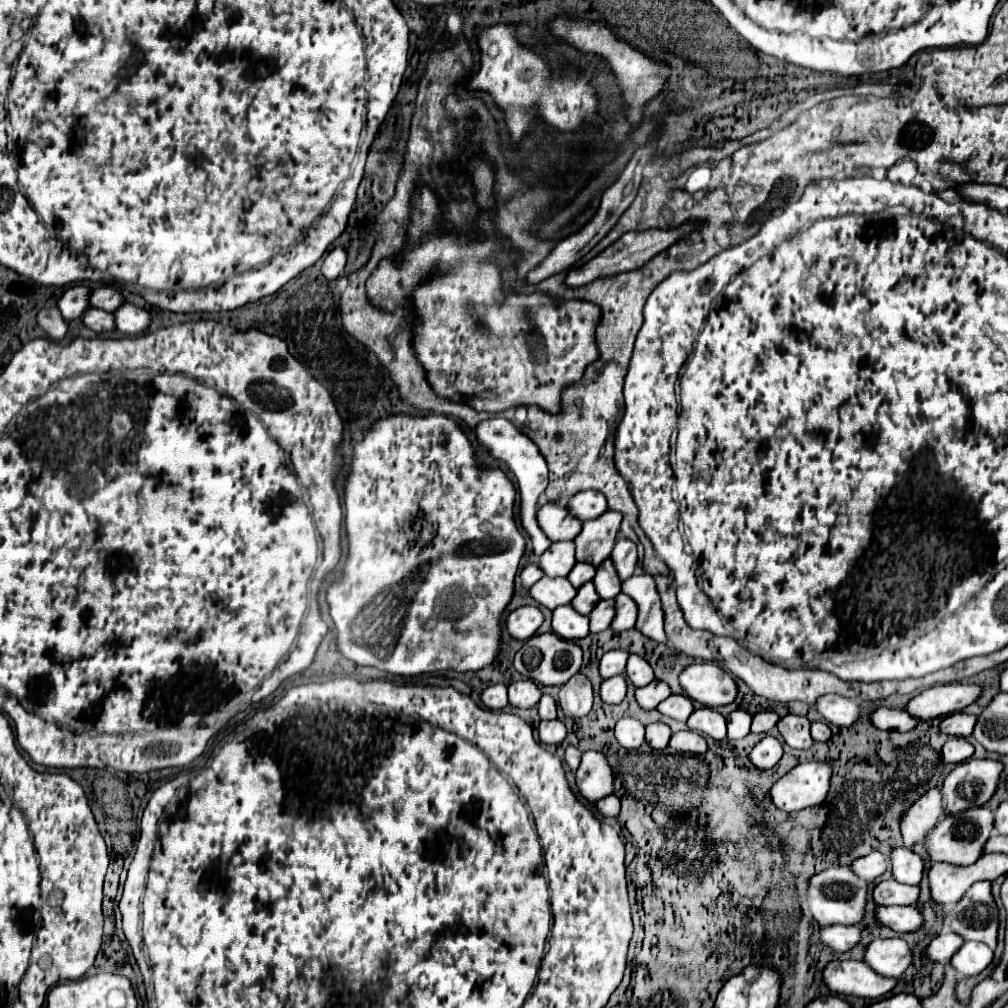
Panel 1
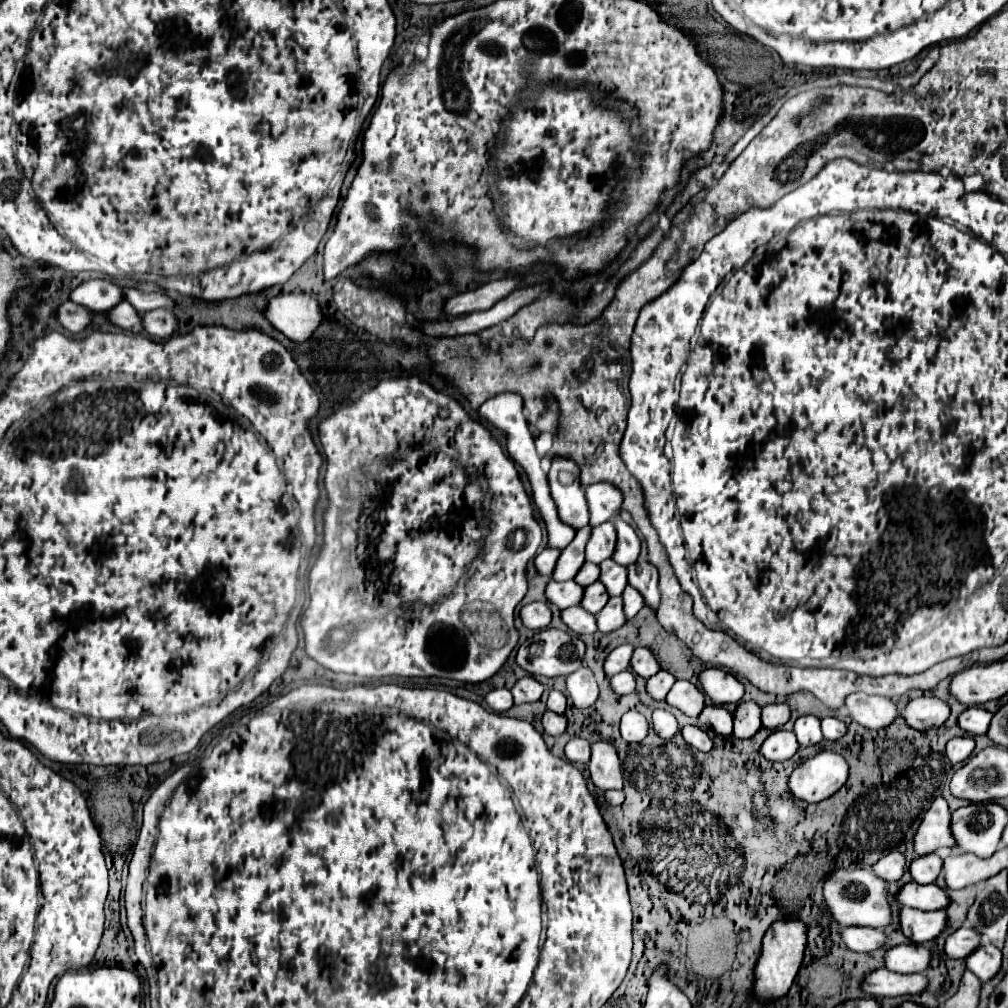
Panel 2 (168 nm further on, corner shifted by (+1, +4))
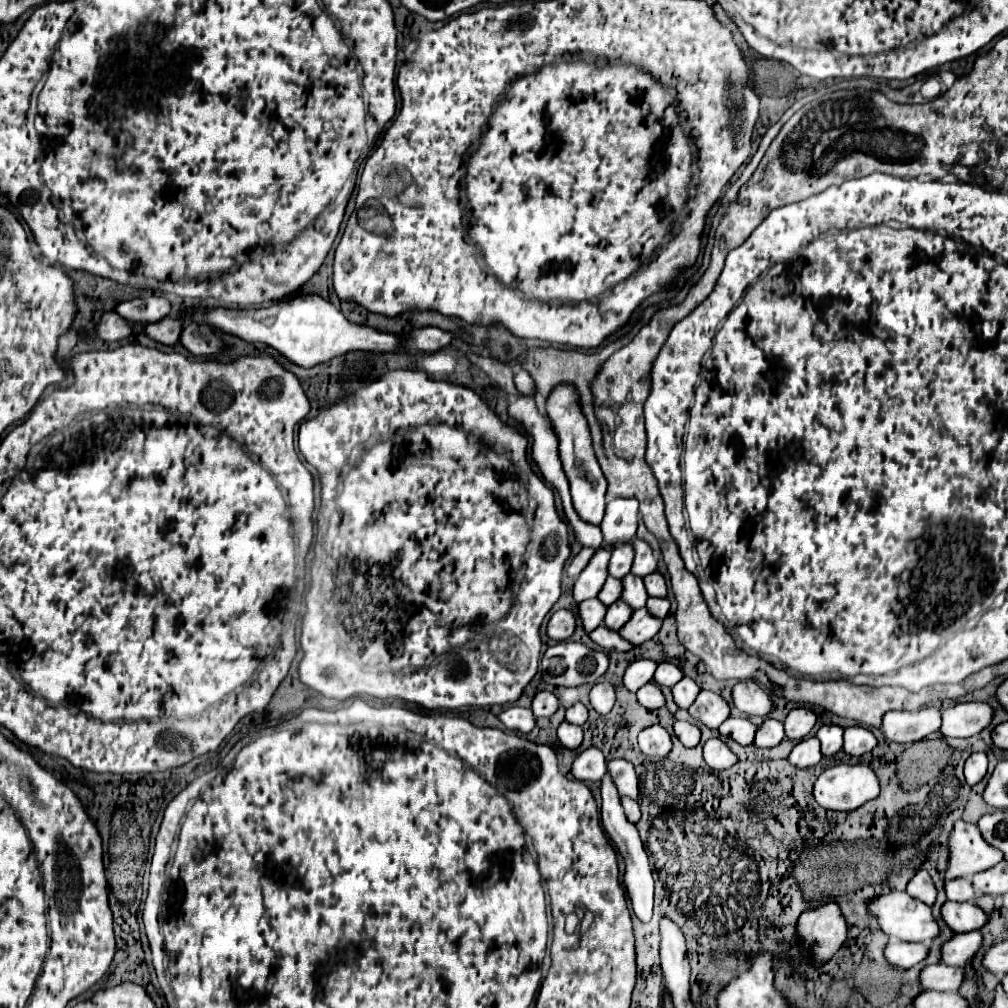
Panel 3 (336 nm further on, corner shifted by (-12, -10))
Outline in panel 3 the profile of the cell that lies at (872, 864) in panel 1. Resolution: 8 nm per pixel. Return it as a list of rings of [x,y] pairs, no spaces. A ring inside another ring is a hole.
[[[917,870],[917,872],[913,874],[913,878],[909,880],[905,892],[907,892],[909,896],[925,902],[927,906],[931,906],[931,904],[935,902],[935,898],[937,898],[937,890],[935,890],[935,886],[933,886],[931,876],[927,874],[927,870]]]

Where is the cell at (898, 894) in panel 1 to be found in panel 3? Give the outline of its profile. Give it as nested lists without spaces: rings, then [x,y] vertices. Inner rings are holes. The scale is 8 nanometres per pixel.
[[[945,902],[941,906],[941,920],[953,932],[971,932],[987,922],[987,914],[973,902]]]

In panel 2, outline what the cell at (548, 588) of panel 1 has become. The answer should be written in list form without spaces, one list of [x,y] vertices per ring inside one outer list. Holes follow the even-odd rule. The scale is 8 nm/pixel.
[[[552,580],[546,586],[548,602],[558,606],[560,610],[566,610],[570,606],[578,606],[582,602],[582,596],[584,596],[584,588],[578,586],[574,580],[568,580],[568,582]]]

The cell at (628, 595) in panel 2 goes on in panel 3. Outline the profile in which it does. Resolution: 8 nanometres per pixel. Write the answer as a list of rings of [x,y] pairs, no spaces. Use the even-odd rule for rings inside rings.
[[[649,598],[647,600],[647,610],[651,610],[651,614],[655,618],[665,618],[669,614],[669,600],[667,598]]]

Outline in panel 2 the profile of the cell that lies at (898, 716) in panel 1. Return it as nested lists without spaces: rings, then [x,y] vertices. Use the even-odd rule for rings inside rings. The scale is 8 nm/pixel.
[[[920,696],[908,702],[904,710],[904,720],[916,730],[940,728],[950,716],[948,702],[934,696]]]

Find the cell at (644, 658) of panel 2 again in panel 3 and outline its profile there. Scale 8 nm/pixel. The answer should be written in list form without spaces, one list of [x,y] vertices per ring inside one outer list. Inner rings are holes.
[[[661,662],[661,664],[657,666],[657,670],[655,670],[653,682],[659,684],[659,686],[671,688],[671,686],[675,686],[681,678],[683,678],[683,674],[681,674],[681,670],[679,670],[675,664],[671,664],[671,662]]]

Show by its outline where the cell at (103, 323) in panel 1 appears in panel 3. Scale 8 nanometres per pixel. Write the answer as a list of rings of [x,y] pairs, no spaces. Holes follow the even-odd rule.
[[[165,316],[159,322],[145,324],[143,330],[151,340],[155,340],[159,344],[165,344],[165,346],[171,346],[171,344],[175,344],[179,340],[179,334],[183,330],[183,320],[173,318],[173,316]]]

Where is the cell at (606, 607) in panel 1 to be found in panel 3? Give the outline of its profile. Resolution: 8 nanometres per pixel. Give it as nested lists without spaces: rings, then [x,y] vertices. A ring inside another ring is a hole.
[[[641,608],[641,610],[635,610],[631,620],[619,630],[621,636],[625,636],[625,640],[633,646],[637,644],[643,644],[645,640],[651,640],[661,628],[661,620],[659,618],[653,618],[647,608]]]

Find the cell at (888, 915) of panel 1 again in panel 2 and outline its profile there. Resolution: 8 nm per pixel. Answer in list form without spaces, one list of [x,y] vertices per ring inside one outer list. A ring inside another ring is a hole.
[[[902,908],[900,924],[902,924],[902,932],[906,934],[906,938],[920,944],[920,942],[938,938],[948,926],[948,918],[946,918],[946,910],[920,912],[914,908]]]

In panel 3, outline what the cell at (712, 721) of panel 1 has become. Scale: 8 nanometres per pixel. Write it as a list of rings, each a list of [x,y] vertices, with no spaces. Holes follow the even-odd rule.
[[[727,718],[721,726],[719,726],[719,734],[733,738],[737,744],[741,746],[749,746],[753,744],[753,736],[755,736],[757,726],[753,726],[749,720],[745,718]]]

